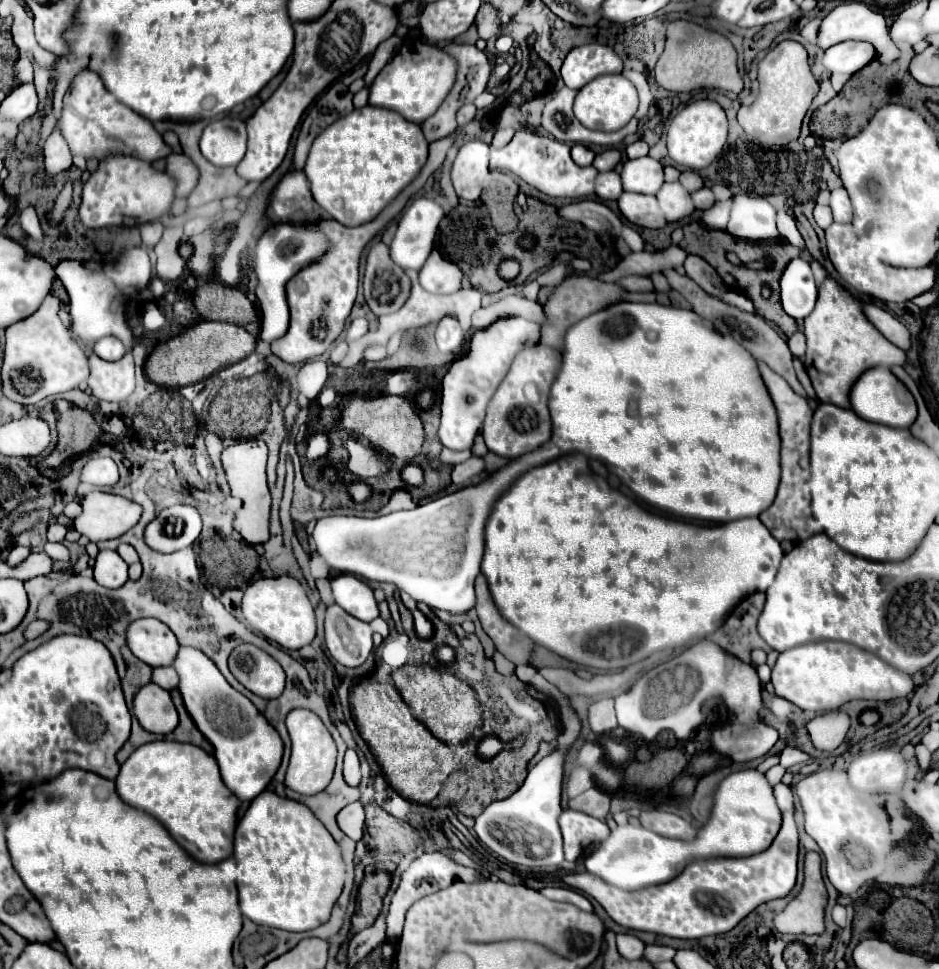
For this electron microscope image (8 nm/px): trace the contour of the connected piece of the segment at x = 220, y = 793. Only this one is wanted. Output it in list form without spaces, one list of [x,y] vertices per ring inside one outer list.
[[[171,740],[143,744],[121,766],[115,784],[127,804],[153,814],[197,860],[209,864],[225,860],[225,856],[229,856],[229,832],[233,854],[233,834],[241,800],[227,790],[217,760],[203,748]]]

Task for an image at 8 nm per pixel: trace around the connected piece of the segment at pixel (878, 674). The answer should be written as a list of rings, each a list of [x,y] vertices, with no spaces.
[[[813,642],[789,648],[779,654],[771,672],[775,694],[793,702],[801,710],[829,712],[855,698],[895,700],[913,692],[913,680],[905,672],[895,670],[871,652],[847,642]]]

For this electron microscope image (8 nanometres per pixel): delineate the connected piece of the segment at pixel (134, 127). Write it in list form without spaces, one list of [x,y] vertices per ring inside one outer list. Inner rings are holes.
[[[83,70],[73,78],[71,92],[67,92],[63,100],[63,114],[59,126],[71,152],[85,158],[101,160],[107,154],[121,152],[153,162],[157,158],[167,158],[169,154],[173,154],[173,148],[163,142],[161,134],[153,128],[153,124],[141,114],[133,112],[129,106],[117,102],[113,94],[103,86],[99,74],[91,70]]]

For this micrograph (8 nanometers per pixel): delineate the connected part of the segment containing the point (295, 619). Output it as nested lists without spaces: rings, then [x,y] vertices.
[[[279,576],[279,578],[261,578],[247,586],[243,604],[241,604],[243,616],[249,622],[249,626],[257,632],[261,632],[265,638],[277,642],[279,646],[287,650],[299,650],[313,642],[317,632],[315,622],[315,610],[307,598],[307,592],[303,590],[301,582],[297,582],[291,576]]]

